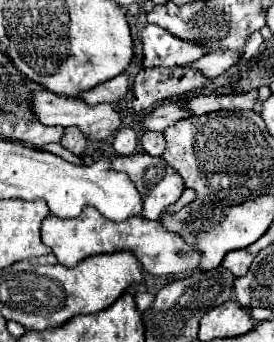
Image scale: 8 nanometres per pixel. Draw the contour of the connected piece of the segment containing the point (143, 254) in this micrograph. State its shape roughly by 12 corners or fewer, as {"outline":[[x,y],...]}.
{"outline":[[93,207],[49,215],[41,239],[75,267],[93,255],[133,253],[151,275],[199,265],[199,253],[157,221],[113,223]]}

